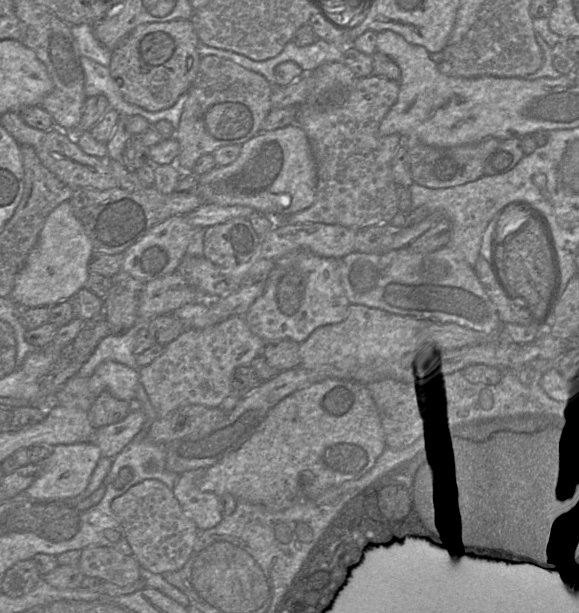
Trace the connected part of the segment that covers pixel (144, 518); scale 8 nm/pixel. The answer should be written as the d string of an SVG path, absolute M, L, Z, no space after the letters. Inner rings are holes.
M144 480L130 487L123 495L112 501L111 508L124 528L133 556L139 565L155 574L163 574L181 569L189 559L200 530L184 512L180 503L168 488L159 480Z

